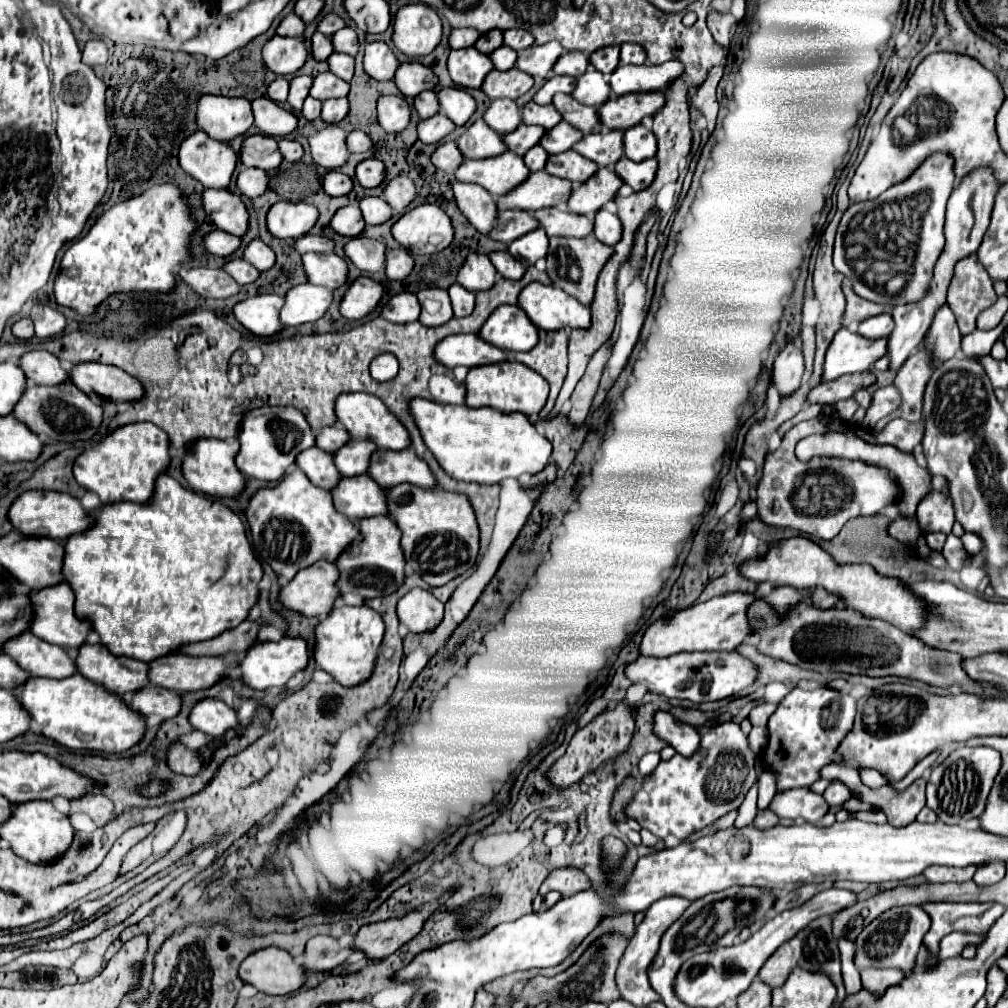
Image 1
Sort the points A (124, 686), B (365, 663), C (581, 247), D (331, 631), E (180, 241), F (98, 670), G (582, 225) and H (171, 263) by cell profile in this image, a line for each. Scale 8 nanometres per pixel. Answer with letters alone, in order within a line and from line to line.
A F
B D
C
E H
G

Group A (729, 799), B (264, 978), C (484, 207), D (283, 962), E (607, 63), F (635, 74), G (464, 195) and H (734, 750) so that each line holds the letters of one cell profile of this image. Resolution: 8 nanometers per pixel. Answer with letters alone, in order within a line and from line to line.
A H
B D
C G
E
F

